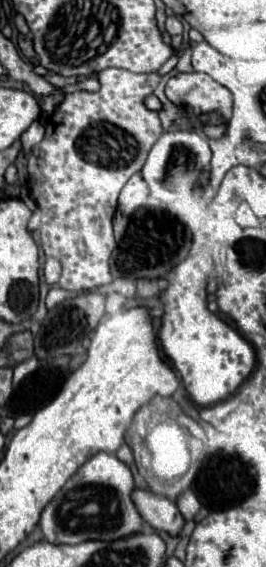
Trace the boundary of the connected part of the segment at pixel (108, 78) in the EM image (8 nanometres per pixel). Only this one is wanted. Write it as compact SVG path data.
M107 68L107 70L101 70L99 74L99 82L101 82L101 88L97 92L85 92L85 90L79 90L79 92L73 92L73 94L67 94L61 102L61 106L57 106L57 110L47 118L45 122L45 138L33 148L33 158L31 158L31 164L29 164L29 188L37 200L37 206L41 208L41 244L43 244L43 252L47 256L53 256L61 262L63 266L63 272L61 272L61 278L59 278L59 286L65 288L65 290L73 290L73 292L87 292L87 290L93 290L93 288L99 288L103 284L109 284L113 278L111 278L111 255L117 243L113 240L113 214L115 214L115 208L117 208L117 196L121 192L121 188L125 186L125 182L141 172L145 160L147 160L147 154L151 150L151 146L155 144L155 140L163 134L163 128L161 128L161 120L157 116L157 112L149 110L145 106L145 98L149 94L153 94L153 90L157 88L161 76L157 72L153 74L135 74L135 72L129 72L129 70L121 70L121 68Z

